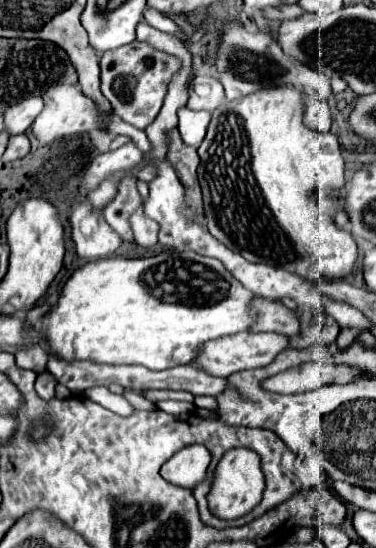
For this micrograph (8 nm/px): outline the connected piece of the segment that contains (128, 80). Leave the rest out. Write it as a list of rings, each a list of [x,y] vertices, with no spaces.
[[[131,42],[101,56],[101,92],[111,102],[113,112],[135,128],[147,128],[163,106],[169,78],[177,72],[177,62],[169,54],[149,48],[145,42]]]

